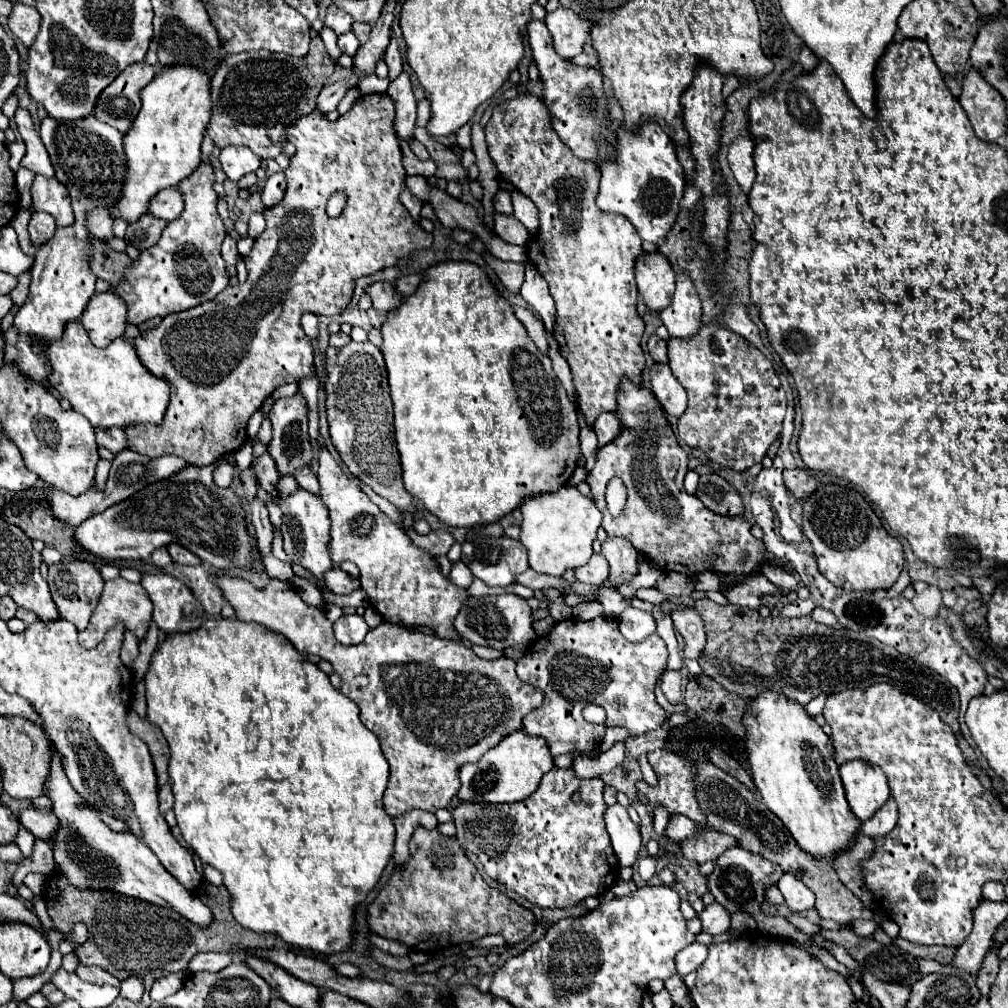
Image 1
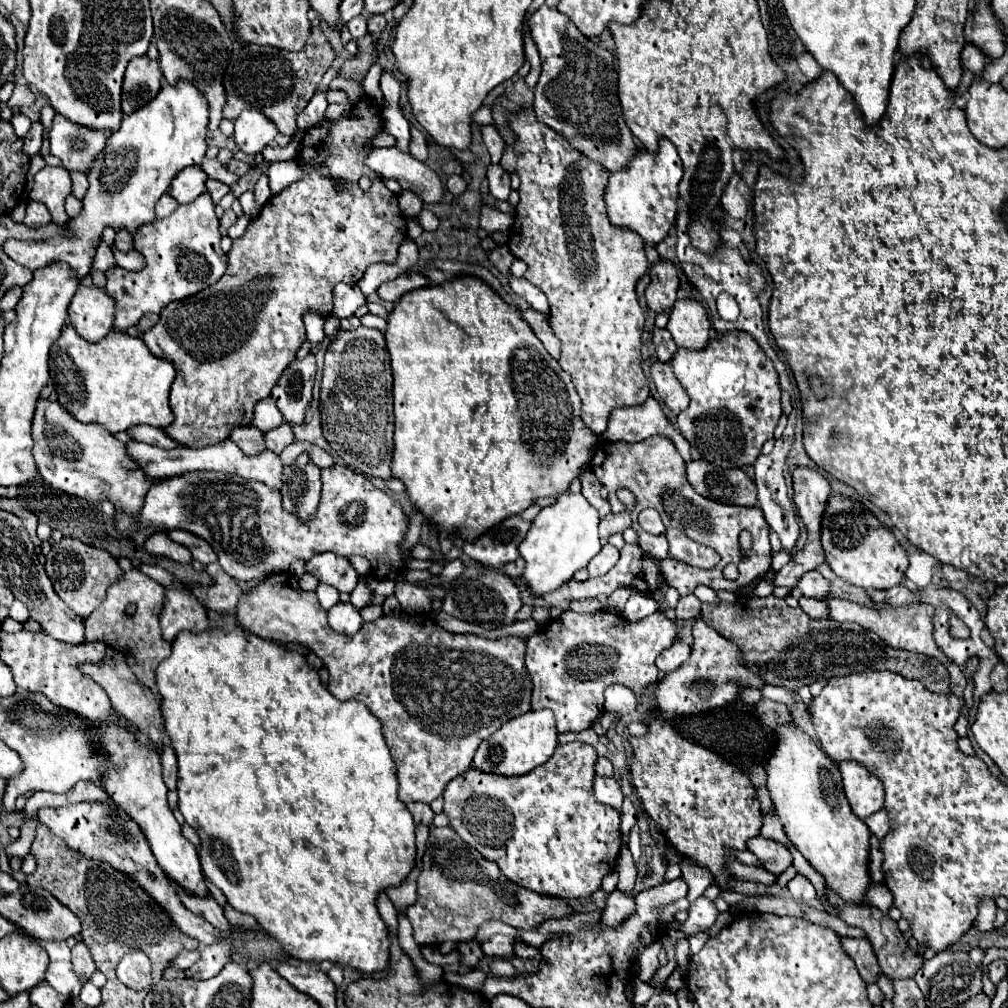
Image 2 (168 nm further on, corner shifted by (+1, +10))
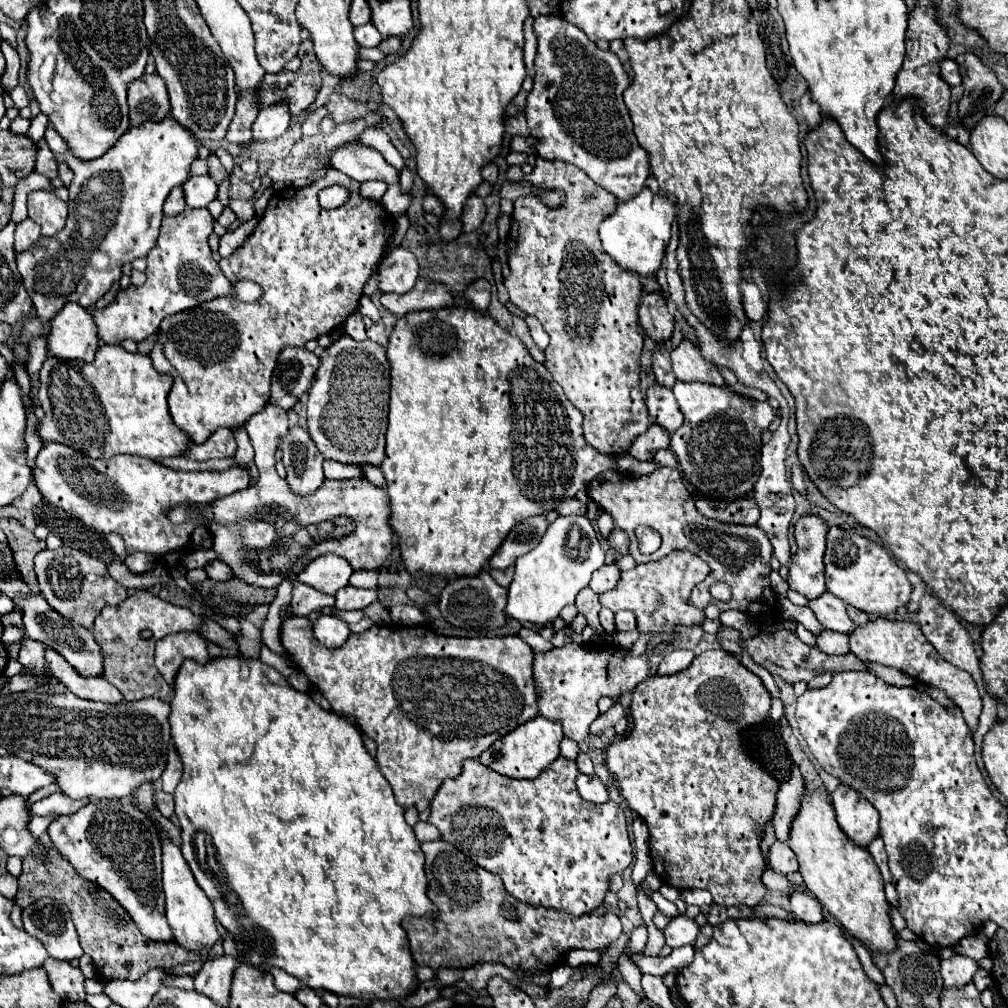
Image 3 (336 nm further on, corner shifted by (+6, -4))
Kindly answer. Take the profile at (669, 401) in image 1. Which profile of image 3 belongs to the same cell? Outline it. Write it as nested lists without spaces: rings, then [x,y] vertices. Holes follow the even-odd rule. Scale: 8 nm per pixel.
[[[653,384],[647,390],[645,404],[649,408],[649,416],[653,418],[653,422],[663,426],[667,432],[675,432],[683,424],[683,414],[669,388]]]

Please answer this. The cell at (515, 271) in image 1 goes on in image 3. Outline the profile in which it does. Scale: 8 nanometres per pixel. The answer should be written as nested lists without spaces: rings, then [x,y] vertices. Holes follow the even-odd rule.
[[[527,316],[525,322],[527,322],[527,326],[529,326],[529,332],[531,332],[531,338],[535,340],[535,344],[537,344],[541,350],[545,350],[547,344],[549,344],[549,336],[547,336],[547,332],[543,330],[541,322],[537,322],[533,316]]]

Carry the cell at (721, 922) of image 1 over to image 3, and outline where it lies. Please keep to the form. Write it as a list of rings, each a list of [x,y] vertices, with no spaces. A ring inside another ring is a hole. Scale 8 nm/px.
[[[687,916],[671,918],[669,924],[663,928],[665,940],[667,940],[667,944],[669,944],[671,948],[695,944],[697,932],[699,932],[699,926],[697,926],[691,918],[687,918]]]

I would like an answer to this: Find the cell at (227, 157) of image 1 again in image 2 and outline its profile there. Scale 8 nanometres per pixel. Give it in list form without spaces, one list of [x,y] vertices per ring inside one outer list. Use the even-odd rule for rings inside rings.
[[[244,110],[234,120],[234,140],[246,154],[262,152],[278,134],[276,126],[258,110]]]

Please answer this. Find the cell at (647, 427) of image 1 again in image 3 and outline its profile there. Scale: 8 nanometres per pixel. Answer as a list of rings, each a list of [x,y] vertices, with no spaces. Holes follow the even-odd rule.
[[[657,468],[653,474],[641,478],[627,478],[615,470],[609,470],[597,476],[597,480],[589,484],[589,498],[613,516],[615,526],[629,532],[631,538],[629,552],[635,558],[635,562],[661,560],[673,550],[689,550],[709,564],[711,568],[709,577],[693,588],[693,596],[689,600],[693,606],[707,608],[709,604],[715,604],[721,610],[739,610],[751,616],[771,614],[777,608],[777,596],[769,582],[771,574],[769,560],[773,548],[767,534],[761,532],[759,526],[741,526],[723,522],[717,524],[717,520],[707,520],[695,508],[695,500],[689,496],[679,468]],[[639,524],[655,528],[663,538],[661,548],[651,556],[641,554],[637,548],[633,530]],[[713,582],[725,582],[731,586],[729,602],[719,602],[711,596],[709,588]]]

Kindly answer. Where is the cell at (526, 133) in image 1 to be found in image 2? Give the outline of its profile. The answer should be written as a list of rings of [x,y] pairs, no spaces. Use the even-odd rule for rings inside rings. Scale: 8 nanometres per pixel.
[[[530,104],[516,114],[508,114],[508,126],[514,132],[516,142],[506,144],[500,164],[508,172],[516,172],[520,176],[520,202],[516,206],[508,246],[516,258],[528,264],[526,280],[546,294],[550,302],[550,328],[562,342],[562,356],[558,362],[562,370],[570,374],[582,400],[584,424],[594,430],[594,434],[602,434],[612,408],[642,404],[650,390],[648,378],[640,366],[644,310],[640,308],[634,292],[636,282],[648,270],[644,244],[638,234],[630,234],[630,230],[614,230],[614,226],[606,222],[602,194],[608,182],[608,170],[604,166],[586,158],[570,146],[566,138],[538,122]]]

